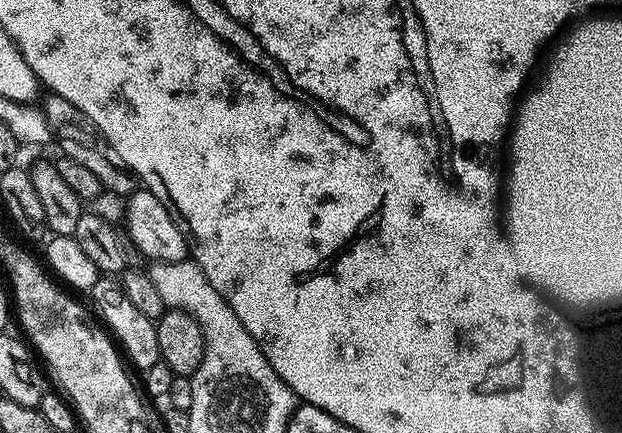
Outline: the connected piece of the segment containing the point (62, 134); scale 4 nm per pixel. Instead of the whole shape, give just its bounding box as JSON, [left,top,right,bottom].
[40,93,140,196]

